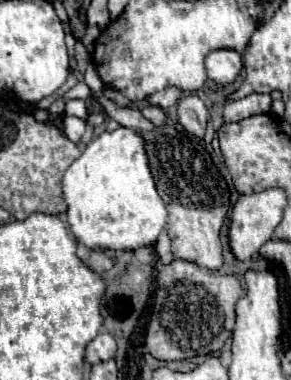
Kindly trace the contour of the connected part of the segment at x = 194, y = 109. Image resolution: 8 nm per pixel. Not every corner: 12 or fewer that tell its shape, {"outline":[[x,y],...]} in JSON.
{"outline":[[200,97],[178,101],[178,121],[204,137],[208,109]]}

